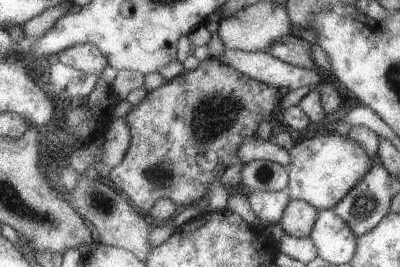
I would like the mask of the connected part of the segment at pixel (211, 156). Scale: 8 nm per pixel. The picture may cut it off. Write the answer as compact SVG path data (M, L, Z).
M213 57L200 62L200 65L191 71L184 71L180 75L168 80L164 85L148 92L141 104L132 106L130 112L126 115L126 123L130 128L130 147L127 149L121 164L110 169L108 176L113 182L113 186L124 192L130 198L131 204L134 204L141 212L149 212L150 208L158 202L159 199L171 199L176 202L179 208L195 205L197 200L201 200L209 192L211 183L219 177L225 168L235 163L235 154L238 153L242 144L251 139L258 132L258 128L263 121L269 121L271 112L275 110L275 106L281 102L281 94L277 88L266 85L262 81L253 80L251 77L245 76L243 73L237 72L234 68L223 64L220 60Z

